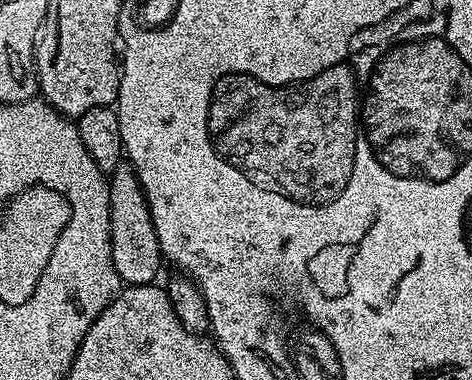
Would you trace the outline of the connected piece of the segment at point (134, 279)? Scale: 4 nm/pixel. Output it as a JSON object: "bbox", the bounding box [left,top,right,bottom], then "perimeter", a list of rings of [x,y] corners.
{"bbox":[109,163,164,285],"perimeter":[[[123,163],[109,174],[110,187],[110,246],[112,263],[127,285],[148,285],[155,280],[158,268],[164,265],[160,243],[156,239],[156,227],[148,207],[146,192],[140,187],[140,179],[129,164]]]}

